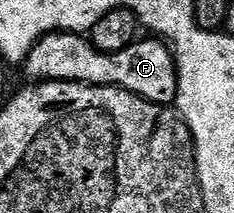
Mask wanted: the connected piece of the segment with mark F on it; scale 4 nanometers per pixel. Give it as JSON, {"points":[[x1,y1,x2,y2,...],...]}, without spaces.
{"points":[[67,32,48,34,36,43,28,58,22,63,22,70,37,82,85,82,88,86,121,86,139,98,145,98,159,106,171,107,178,92,176,59,171,49,155,36,141,37,130,48,122,52,107,54,93,48,87,37]]}

